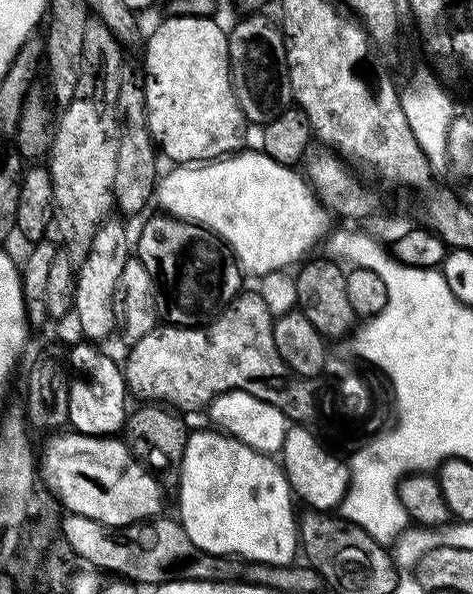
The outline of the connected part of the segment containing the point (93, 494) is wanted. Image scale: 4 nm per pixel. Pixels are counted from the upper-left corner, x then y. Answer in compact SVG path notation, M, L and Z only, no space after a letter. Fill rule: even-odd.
M56 430L48 441L38 448L38 476L49 493L54 494L60 504L64 503L71 514L82 514L82 518L94 518L107 528L124 528L127 524L138 524L161 515L166 493L161 487L157 473L152 473L147 463L129 450L123 439L116 436L87 436L75 430Z

